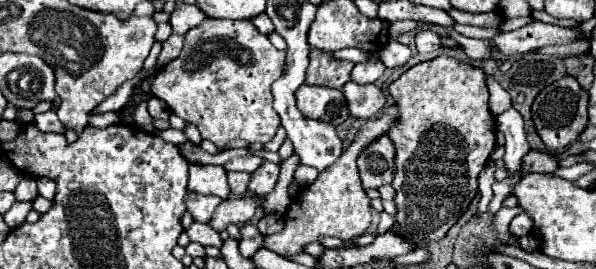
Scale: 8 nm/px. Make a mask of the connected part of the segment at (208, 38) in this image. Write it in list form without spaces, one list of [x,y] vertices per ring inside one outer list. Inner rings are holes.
[[[204,19],[186,33],[182,53],[164,65],[154,83],[152,95],[162,99],[178,117],[198,127],[202,139],[210,139],[220,151],[236,139],[266,145],[280,125],[272,103],[270,85],[284,73],[284,53],[252,21]]]

